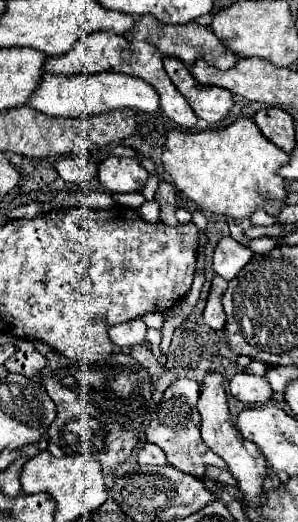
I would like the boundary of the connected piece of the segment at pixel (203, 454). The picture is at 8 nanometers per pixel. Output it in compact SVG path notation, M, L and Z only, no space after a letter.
M184 378L168 386L168 390L164 392L160 404L156 406L152 414L152 422L146 430L146 440L152 444L158 444L166 452L168 464L172 464L174 468L186 474L192 474L196 478L204 478L206 464L214 464L220 468L226 468L226 466L224 466L224 460L212 450L208 450L204 440L200 438L200 414L196 408L198 396L200 396L200 384L194 380Z

